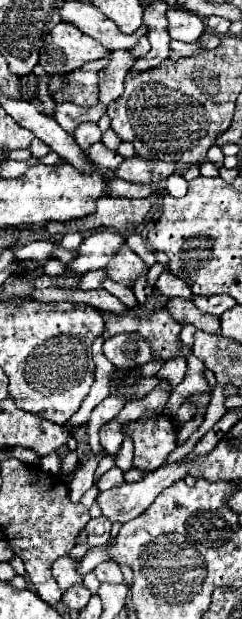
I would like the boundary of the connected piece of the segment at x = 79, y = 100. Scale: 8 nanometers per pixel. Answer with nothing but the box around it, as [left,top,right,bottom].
[52,56,110,106]

